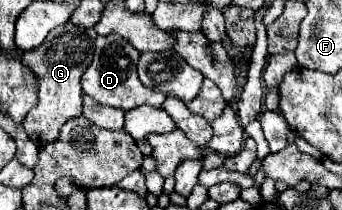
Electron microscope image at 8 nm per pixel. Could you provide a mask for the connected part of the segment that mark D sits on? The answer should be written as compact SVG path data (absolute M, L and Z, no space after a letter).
M117 34L99 36L95 40L95 58L93 58L91 66L85 70L83 80L81 80L83 92L87 96L95 98L101 106L121 108L123 112L127 112L131 108L139 108L143 104L149 104L153 108L163 108L167 94L163 94L159 90L149 90L141 84L141 80L137 78L137 60L139 60L139 52L125 38L121 38Z

